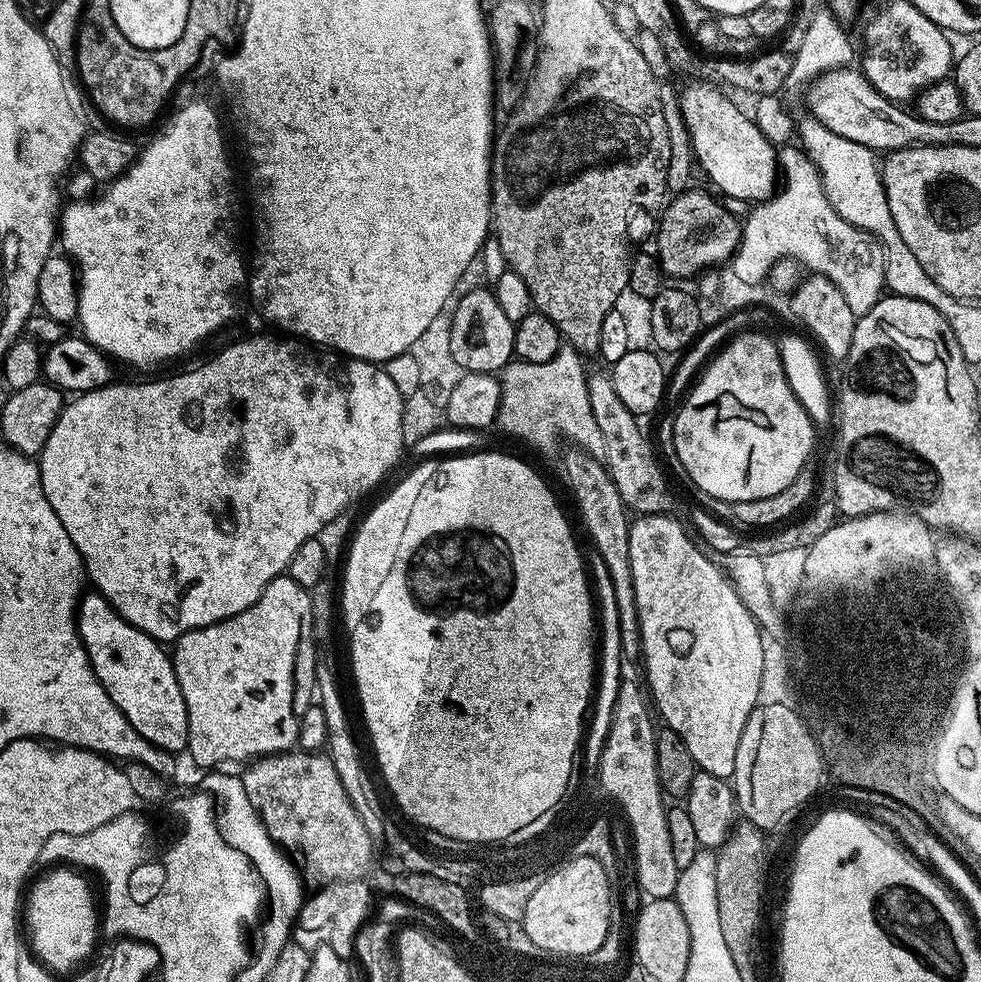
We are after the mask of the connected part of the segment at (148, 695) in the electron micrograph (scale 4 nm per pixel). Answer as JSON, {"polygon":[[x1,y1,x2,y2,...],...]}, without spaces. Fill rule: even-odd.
{"polygon":[[99,592,81,595,76,630,98,682,122,714,154,746,177,754,188,747,188,711,165,645,122,618]]}

